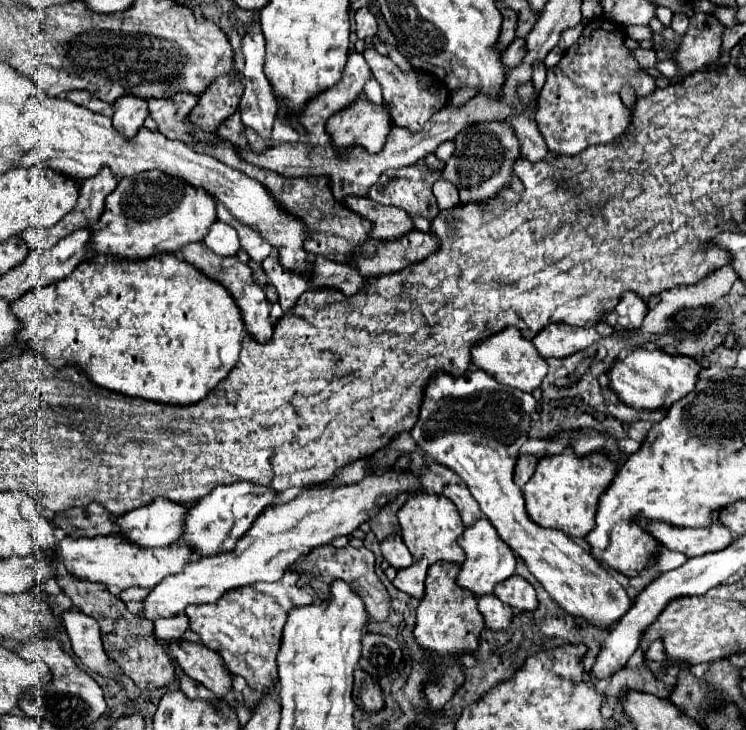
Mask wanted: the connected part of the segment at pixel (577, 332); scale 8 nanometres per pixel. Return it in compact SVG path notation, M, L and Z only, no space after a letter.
M550 324L542 332L538 332L532 342L538 348L542 358L568 358L576 352L586 350L590 344L594 344L598 340L600 340L600 334L594 328L570 328L568 324Z

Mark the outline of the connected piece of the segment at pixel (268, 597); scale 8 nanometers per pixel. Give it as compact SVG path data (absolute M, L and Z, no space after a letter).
M288 570L278 582L256 582L252 586L242 586L226 592L214 604L194 604L186 608L190 628L202 638L204 646L220 654L228 672L234 676L242 676L254 690L270 688L274 680L278 680L276 654L280 648L282 628L286 624L288 612L298 606L308 606L316 598L316 592L310 586L298 588L296 582L298 574Z

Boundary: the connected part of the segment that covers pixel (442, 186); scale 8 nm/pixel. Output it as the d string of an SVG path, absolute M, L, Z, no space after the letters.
M440 178L436 184L434 184L434 198L438 202L438 208L440 210L450 210L450 208L456 208L458 206L458 190L454 188L452 182Z

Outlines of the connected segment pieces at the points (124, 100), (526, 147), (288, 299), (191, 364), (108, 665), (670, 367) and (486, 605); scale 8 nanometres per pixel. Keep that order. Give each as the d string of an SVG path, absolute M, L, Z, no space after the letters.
M122 96L114 102L114 128L124 136L124 138L132 138L138 134L138 130L142 128L146 116L148 116L148 104L142 98L136 96Z
M532 105L528 112L508 121L520 140L520 154L531 162L543 160L548 152L545 140L535 121L533 114L535 110L536 105Z
M276 248L262 262L262 268L264 268L268 280L272 282L272 286L278 292L278 304L282 306L282 310L288 312L288 308L294 308L298 296L308 290L308 278L304 274L286 270L280 264L280 256L278 256L278 250Z
M160 256L142 264L114 264L114 260L82 262L66 278L20 296L10 306L10 312L22 326L16 332L16 340L38 350L46 364L54 368L74 364L96 386L130 398L172 406L188 406L204 400L238 362L244 336L238 306L226 296L226 288L202 280L196 268L190 268L190 264L176 256Z
M64 612L62 614L66 634L72 644L72 652L80 662L90 670L108 680L118 680L120 668L106 656L100 640L100 626L92 616L82 612Z
M636 348L632 354L628 354L624 360L618 360L614 368L610 368L608 376L612 380L612 390L618 394L618 398L636 410L658 410L658 408L670 408L676 400L684 398L688 392L694 390L702 366L688 356L668 356L660 350L646 350Z
M492 594L490 596L482 596L478 600L478 610L480 610L480 614L486 620L486 628L490 628L494 632L508 630L508 626L512 622L512 616L514 616L514 610L512 608L506 608L506 604L502 604Z

